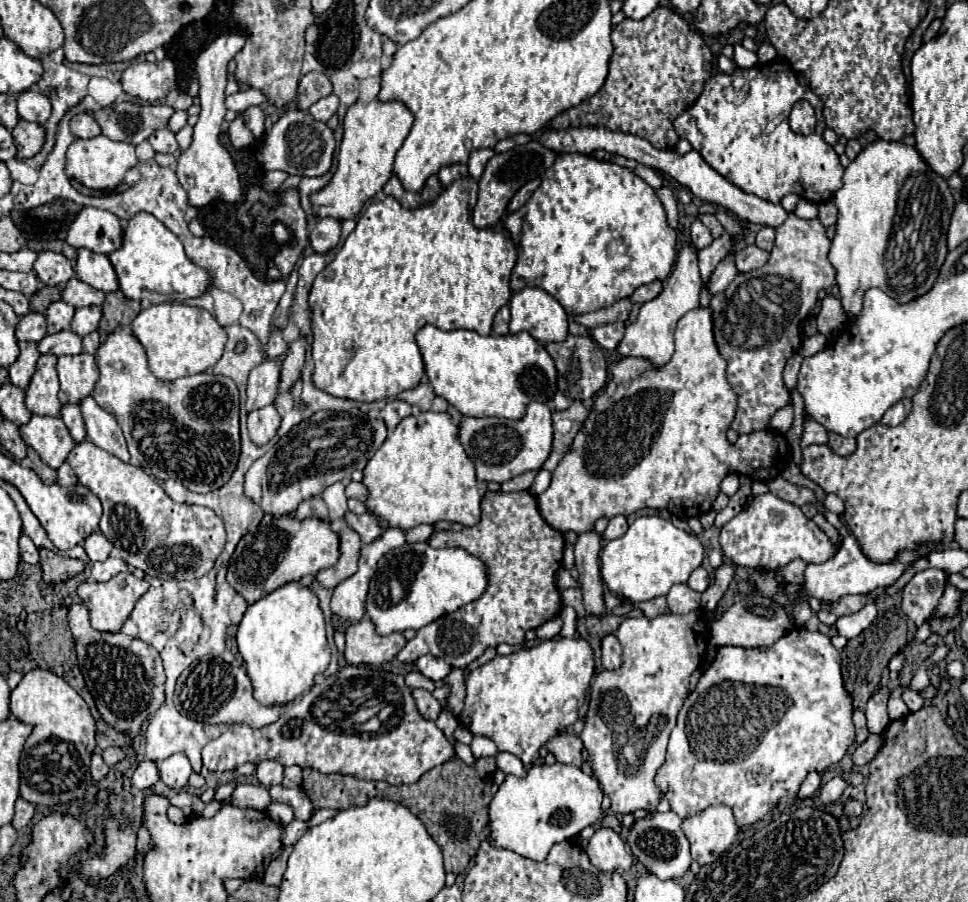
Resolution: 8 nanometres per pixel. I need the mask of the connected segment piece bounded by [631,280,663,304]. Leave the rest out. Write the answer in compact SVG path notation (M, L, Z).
M655 280L653 284L645 284L645 286L639 286L633 294L631 294L631 300L633 302L639 302L639 304L643 304L643 302L649 302L649 300L653 300L659 292L661 292L661 288L663 288L663 284L659 282L659 280Z

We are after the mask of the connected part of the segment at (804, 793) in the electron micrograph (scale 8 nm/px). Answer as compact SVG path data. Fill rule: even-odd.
M811 772L807 778L805 778L805 782L801 784L801 790L799 790L799 798L813 798L815 794L817 794L817 790L819 790L819 786L821 786L821 776L817 774L817 772Z

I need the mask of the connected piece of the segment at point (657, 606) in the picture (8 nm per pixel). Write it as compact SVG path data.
M657 596L657 598L653 598L653 600L641 602L639 608L641 608L641 612L643 612L647 618L655 618L655 616L667 612L667 602L665 602L665 596Z

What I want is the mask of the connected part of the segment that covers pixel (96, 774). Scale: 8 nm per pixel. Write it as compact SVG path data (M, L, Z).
M93 754L93 758L91 758L91 778L95 782L99 782L101 778L107 776L107 772L109 772L109 766L103 762L103 758L99 754Z

